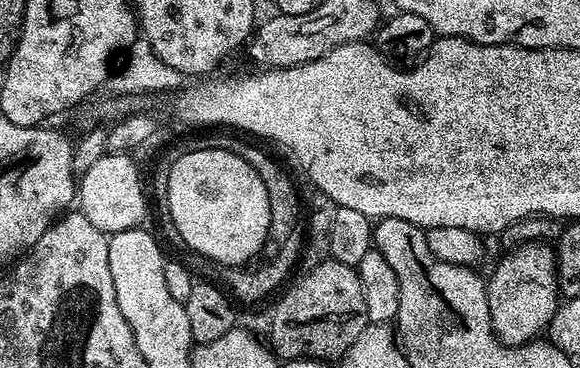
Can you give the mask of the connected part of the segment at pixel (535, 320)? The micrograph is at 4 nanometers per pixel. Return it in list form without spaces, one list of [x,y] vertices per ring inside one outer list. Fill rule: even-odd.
[[[531,241],[507,253],[495,265],[487,283],[487,310],[496,337],[505,345],[526,345],[548,328],[561,304],[559,277],[555,274],[555,249]]]

